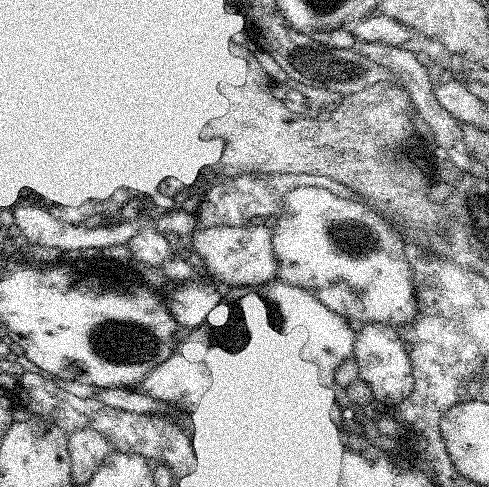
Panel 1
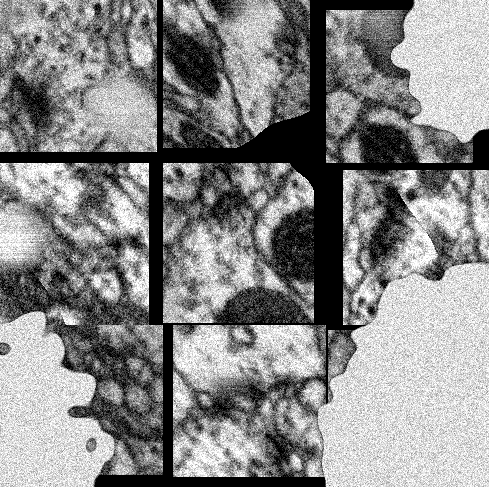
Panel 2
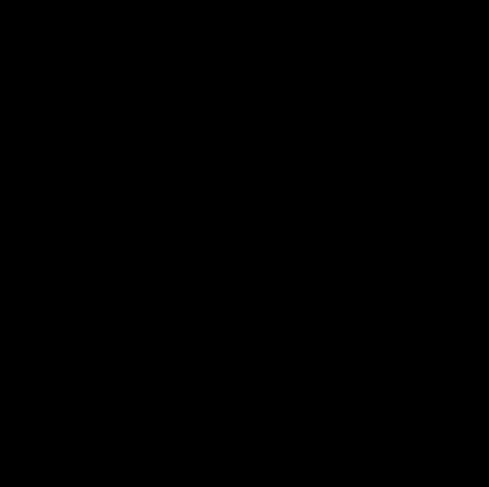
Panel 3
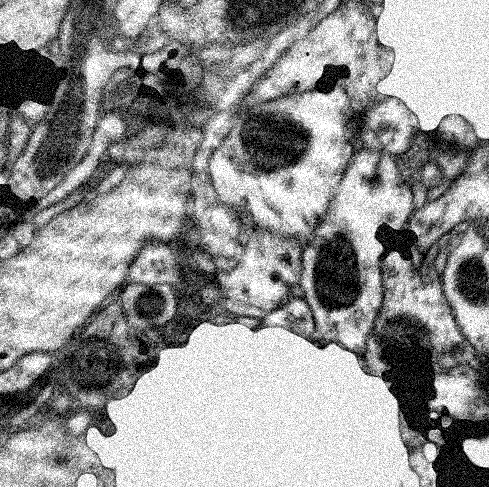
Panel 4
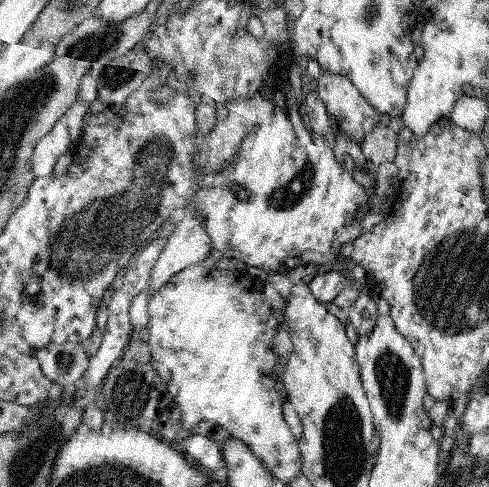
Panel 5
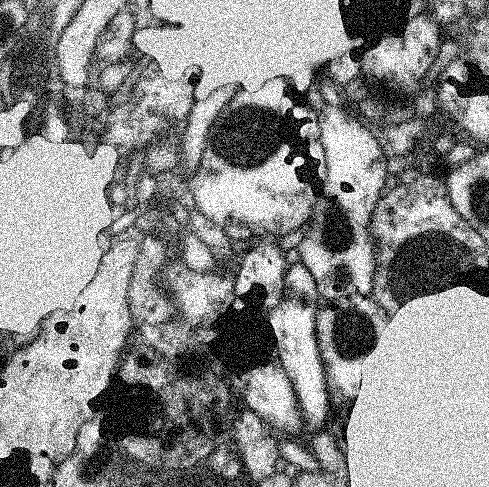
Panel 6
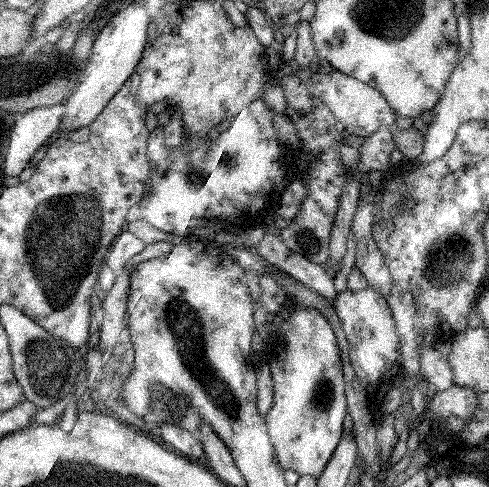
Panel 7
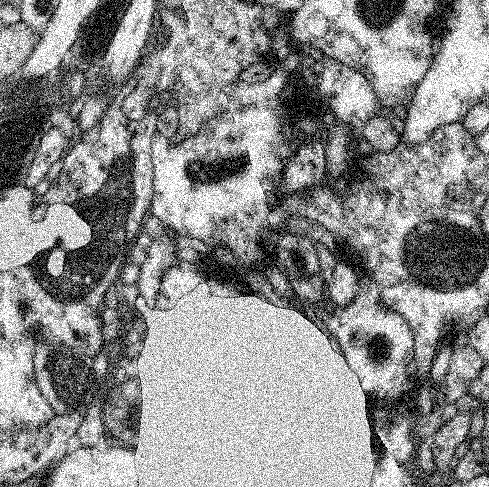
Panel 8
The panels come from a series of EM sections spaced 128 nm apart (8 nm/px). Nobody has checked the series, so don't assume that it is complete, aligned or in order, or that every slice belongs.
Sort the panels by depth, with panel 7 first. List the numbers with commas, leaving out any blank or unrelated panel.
7, 8, 5, 2, 6, 4, 1

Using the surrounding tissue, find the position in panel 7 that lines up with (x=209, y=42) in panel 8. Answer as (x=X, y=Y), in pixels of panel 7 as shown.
(x=227, y=67)

